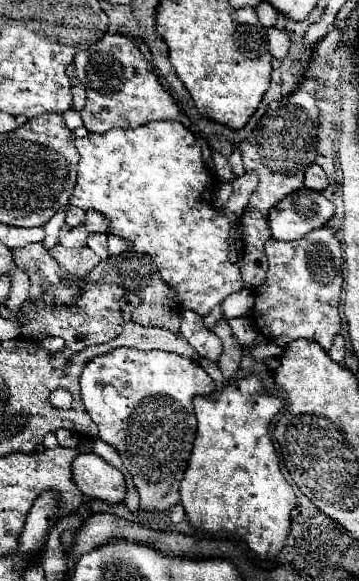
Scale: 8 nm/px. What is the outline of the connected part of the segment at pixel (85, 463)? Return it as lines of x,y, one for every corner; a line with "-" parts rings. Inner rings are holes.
78,454
72,462
72,482
90,498
120,504
126,498
126,482
118,468
100,460
98,454

